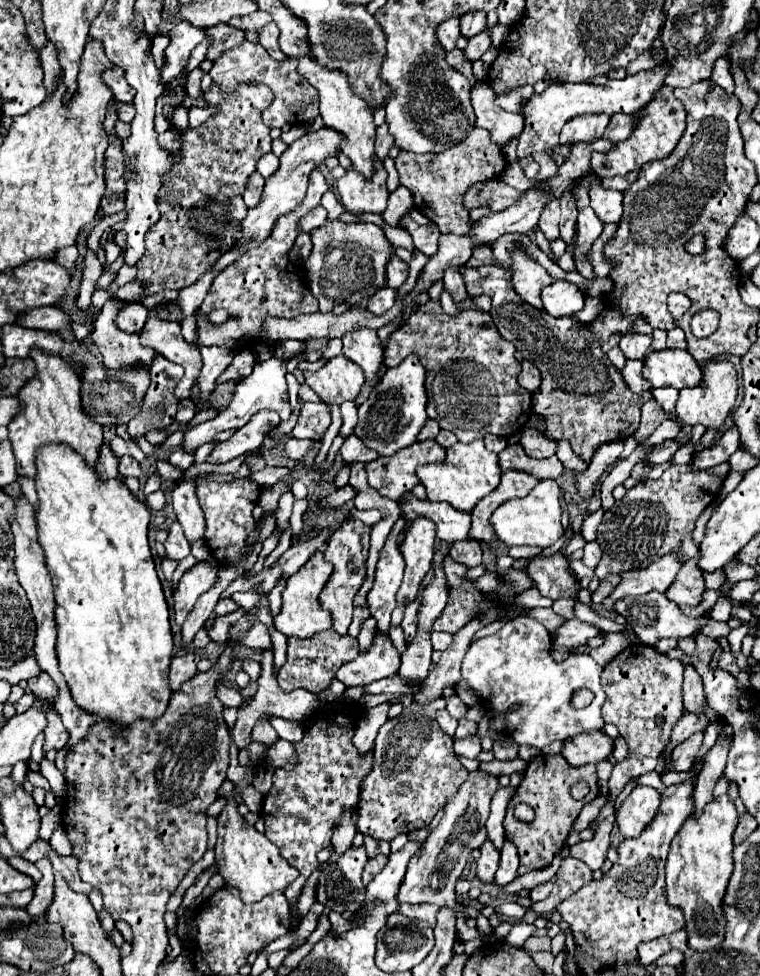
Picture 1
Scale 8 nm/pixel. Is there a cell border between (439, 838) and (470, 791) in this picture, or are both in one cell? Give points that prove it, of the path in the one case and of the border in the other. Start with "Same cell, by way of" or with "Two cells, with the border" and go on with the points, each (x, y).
Same cell, by way of (451, 814)

